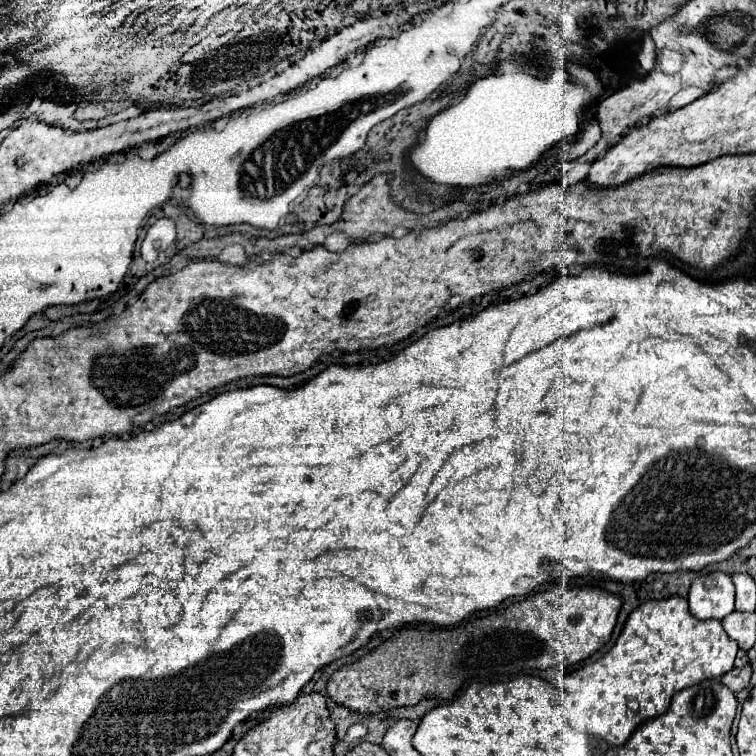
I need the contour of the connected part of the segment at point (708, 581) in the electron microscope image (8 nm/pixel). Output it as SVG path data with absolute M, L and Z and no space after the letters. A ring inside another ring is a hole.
M722 571L700 575L692 581L688 601L696 619L724 619L734 611L734 583Z

